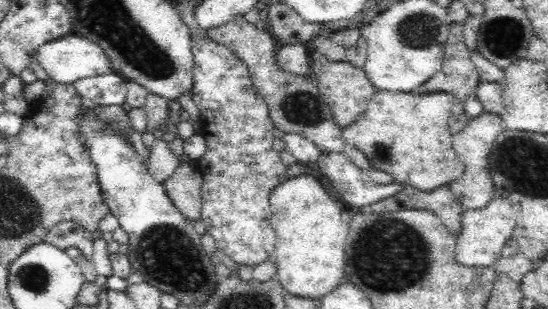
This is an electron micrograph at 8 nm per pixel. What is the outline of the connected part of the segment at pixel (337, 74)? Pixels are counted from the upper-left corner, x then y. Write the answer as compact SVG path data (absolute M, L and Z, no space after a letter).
M310 50L311 78L325 103L329 106L334 122L340 127L347 127L365 111L367 104L376 94L376 87L367 77L364 68L353 66L348 61L331 61L322 53Z

